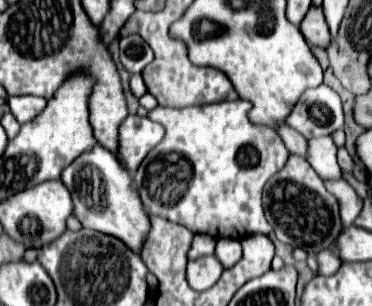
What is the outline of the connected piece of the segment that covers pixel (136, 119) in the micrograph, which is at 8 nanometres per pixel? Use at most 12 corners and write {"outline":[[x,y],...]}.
{"outline":[[147,116],[121,124],[119,154],[133,174],[165,138],[165,128]]}

